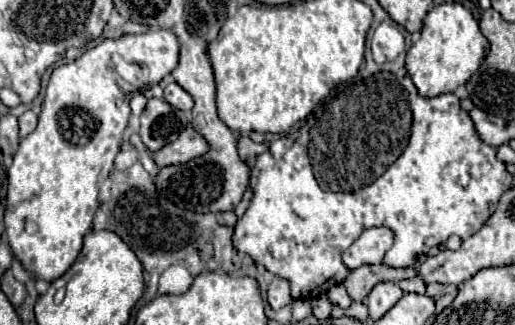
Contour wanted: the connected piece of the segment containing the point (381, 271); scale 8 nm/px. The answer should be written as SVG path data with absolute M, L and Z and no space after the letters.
M363 265L351 271L343 283L353 301L363 301L377 283L383 283L383 281L397 283L401 279L411 279L415 275L417 275L417 269L391 269L387 265Z

